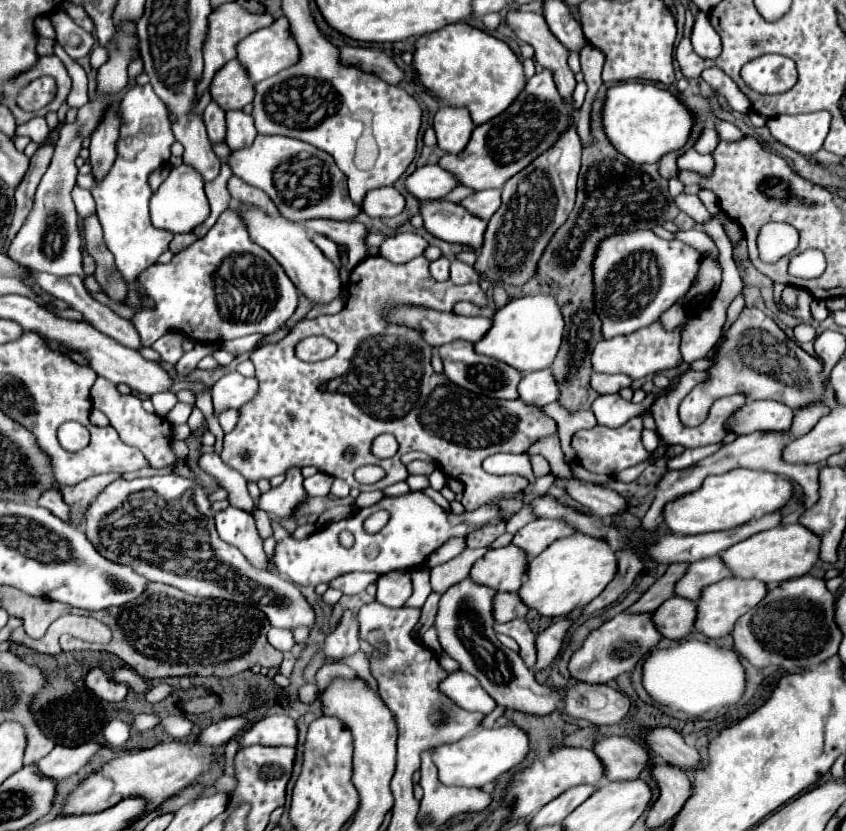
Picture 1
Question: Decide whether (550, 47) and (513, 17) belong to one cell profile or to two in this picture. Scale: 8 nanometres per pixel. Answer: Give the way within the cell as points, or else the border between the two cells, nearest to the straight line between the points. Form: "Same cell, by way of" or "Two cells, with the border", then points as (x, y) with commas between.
Same cell, by way of (533, 34)

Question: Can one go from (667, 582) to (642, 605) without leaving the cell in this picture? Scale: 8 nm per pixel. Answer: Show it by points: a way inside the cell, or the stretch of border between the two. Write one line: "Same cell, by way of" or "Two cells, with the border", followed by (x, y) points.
Same cell, by way of (653, 594)

